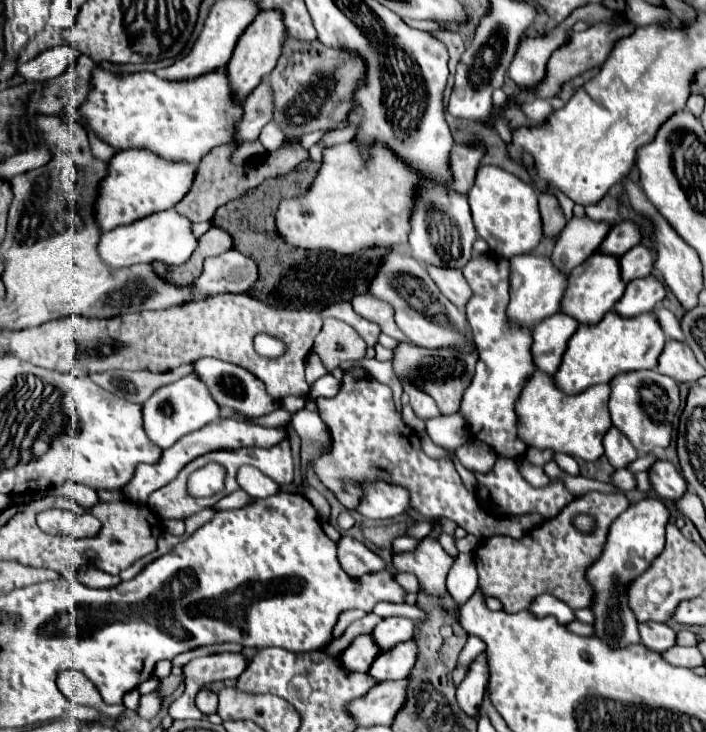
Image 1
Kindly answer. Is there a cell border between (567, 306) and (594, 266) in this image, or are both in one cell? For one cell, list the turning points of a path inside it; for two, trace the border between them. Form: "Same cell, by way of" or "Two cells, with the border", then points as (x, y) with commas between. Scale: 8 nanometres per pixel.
Same cell, by way of (581, 287)

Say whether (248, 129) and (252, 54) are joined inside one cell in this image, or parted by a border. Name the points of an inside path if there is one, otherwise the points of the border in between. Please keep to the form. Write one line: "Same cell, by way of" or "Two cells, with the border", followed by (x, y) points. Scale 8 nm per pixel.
Two cells, with the border (243, 101), (264, 80), (267, 79)

